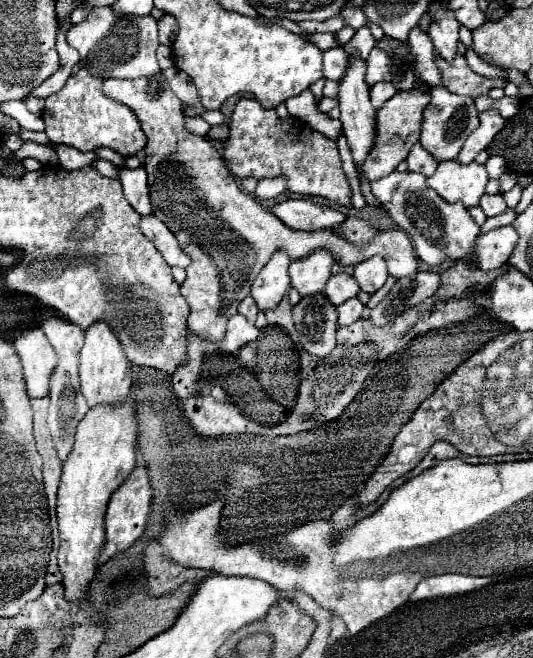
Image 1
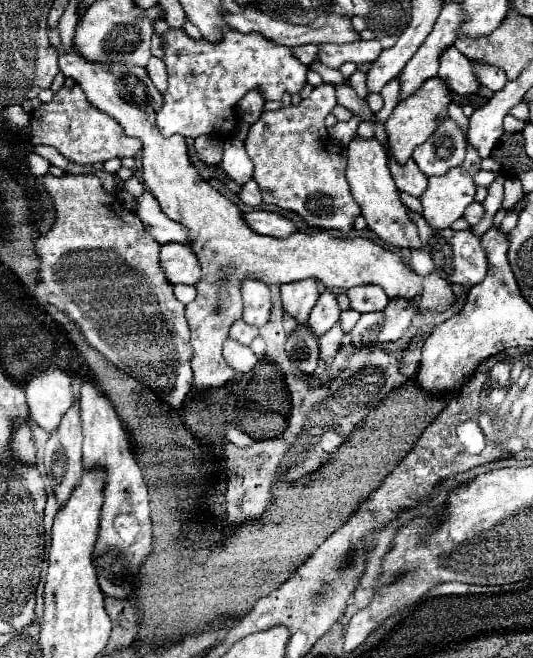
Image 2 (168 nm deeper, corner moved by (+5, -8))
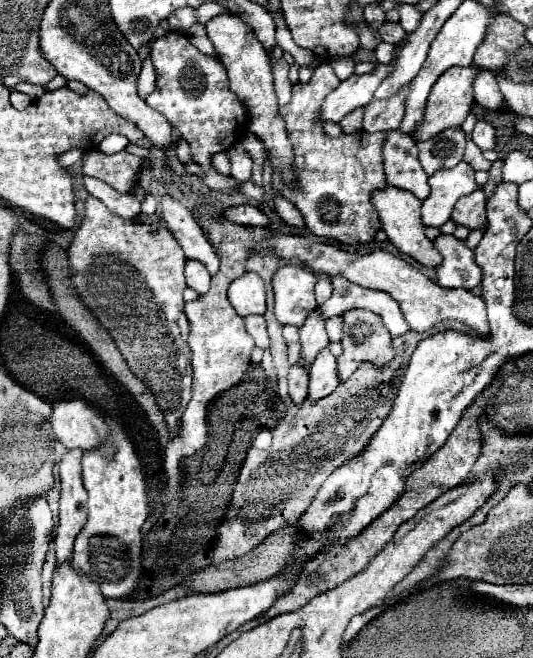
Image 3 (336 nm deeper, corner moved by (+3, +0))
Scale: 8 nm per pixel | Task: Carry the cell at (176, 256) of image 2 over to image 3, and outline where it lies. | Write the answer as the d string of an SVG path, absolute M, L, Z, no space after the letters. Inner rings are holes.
M187 260L185 262L185 280L187 280L189 288L193 288L199 294L205 294L209 290L211 274L205 270L205 266L201 266L201 262Z

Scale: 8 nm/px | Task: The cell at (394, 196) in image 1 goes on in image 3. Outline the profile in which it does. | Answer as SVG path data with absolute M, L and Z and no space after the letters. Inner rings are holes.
M439 234L433 246L443 256L443 262L435 266L441 286L469 290L481 282L483 270L475 262L475 252L467 246L467 240L459 240L453 234Z

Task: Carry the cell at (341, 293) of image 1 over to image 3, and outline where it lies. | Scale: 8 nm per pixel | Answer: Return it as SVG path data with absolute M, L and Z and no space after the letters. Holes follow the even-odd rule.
M317 306L305 320L305 324L299 328L301 334L301 362L305 366L309 366L313 362L313 358L319 354L321 348L325 348L325 344L329 344L327 338L327 328L325 328L327 318L321 314L321 306Z

